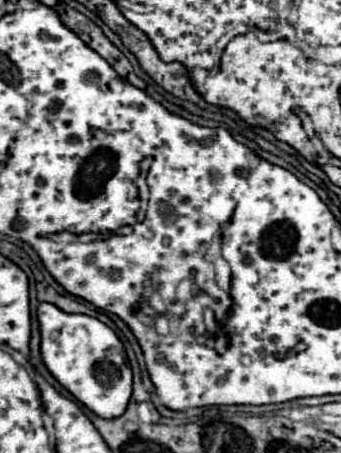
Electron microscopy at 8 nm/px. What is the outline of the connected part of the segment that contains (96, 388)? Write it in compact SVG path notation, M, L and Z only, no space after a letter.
M40 303L38 321L40 321L40 333L42 333L42 343L40 343L42 361L48 367L48 371L56 377L56 381L62 387L66 387L82 405L86 405L98 417L116 419L118 415L124 415L132 397L132 369L128 365L124 347L116 337L116 333L94 317L80 315L80 313L64 313L52 303Z

